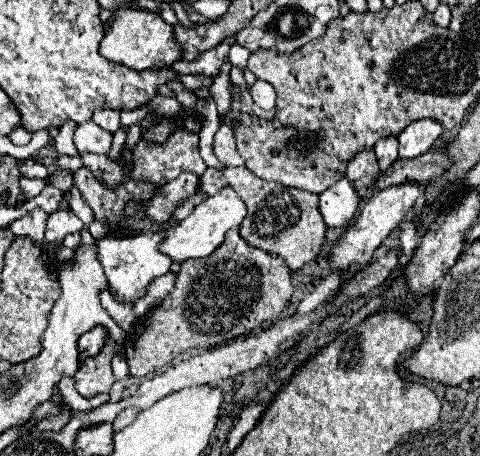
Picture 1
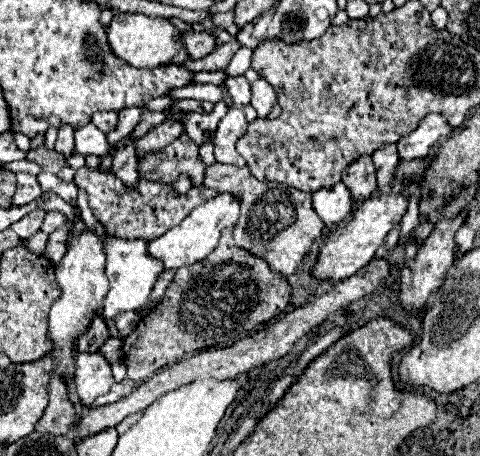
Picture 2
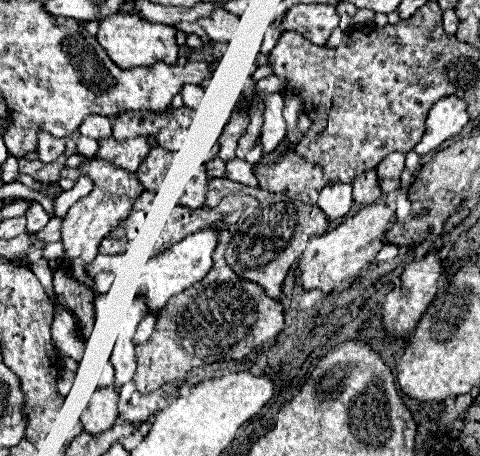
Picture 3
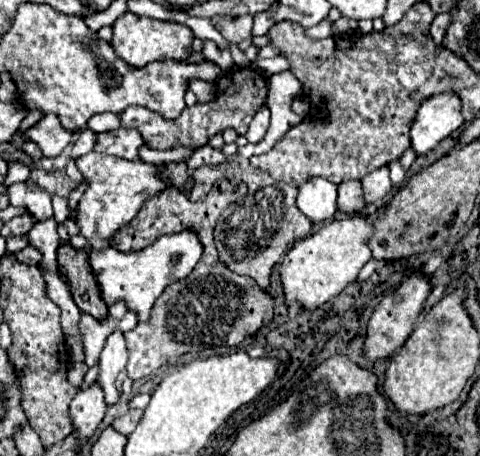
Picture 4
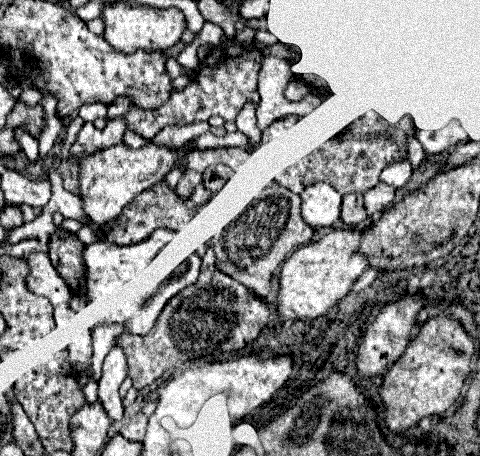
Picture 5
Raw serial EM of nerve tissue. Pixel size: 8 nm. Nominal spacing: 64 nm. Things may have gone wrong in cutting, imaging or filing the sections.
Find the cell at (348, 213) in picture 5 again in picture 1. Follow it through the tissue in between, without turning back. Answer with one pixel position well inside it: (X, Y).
(363, 171)

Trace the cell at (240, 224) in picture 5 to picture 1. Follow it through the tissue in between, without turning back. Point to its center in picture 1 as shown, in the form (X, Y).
(287, 222)

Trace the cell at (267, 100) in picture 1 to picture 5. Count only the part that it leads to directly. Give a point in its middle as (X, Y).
(247, 122)

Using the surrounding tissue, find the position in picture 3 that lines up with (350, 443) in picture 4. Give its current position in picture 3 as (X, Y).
(359, 439)

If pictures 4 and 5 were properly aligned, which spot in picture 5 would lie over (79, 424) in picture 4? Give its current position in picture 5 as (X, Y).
(85, 433)

